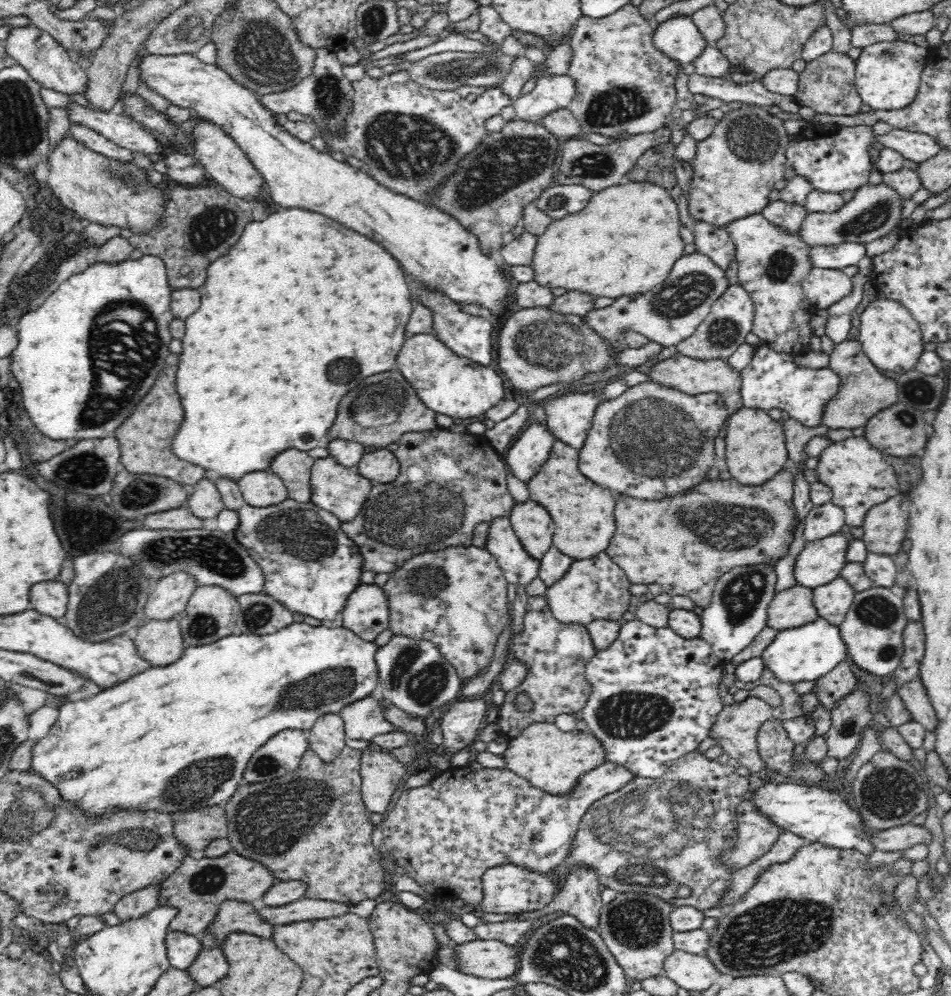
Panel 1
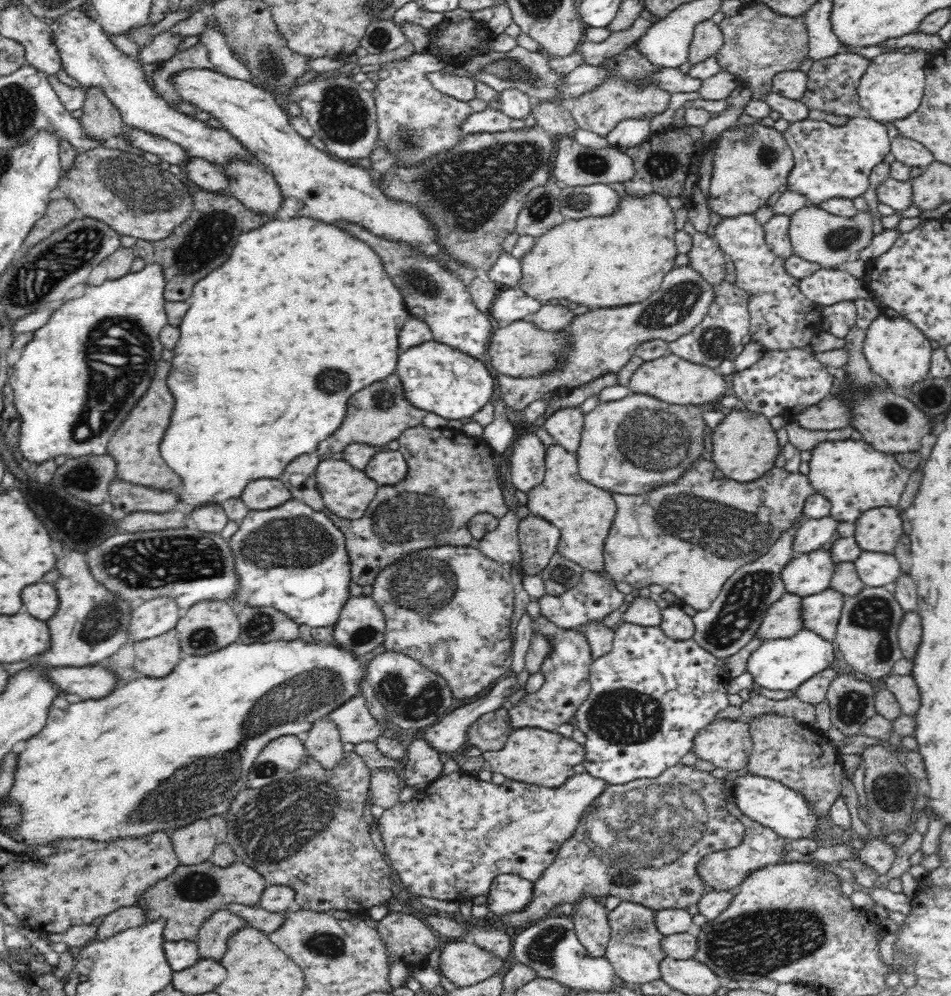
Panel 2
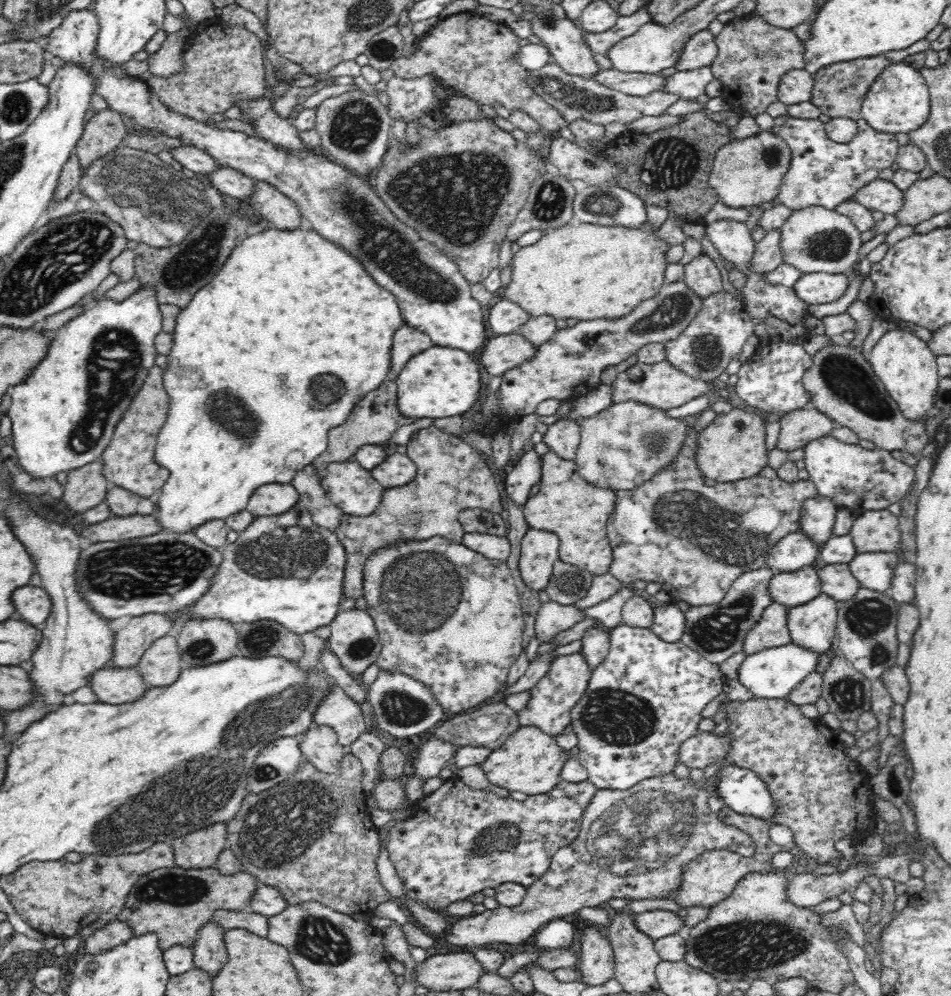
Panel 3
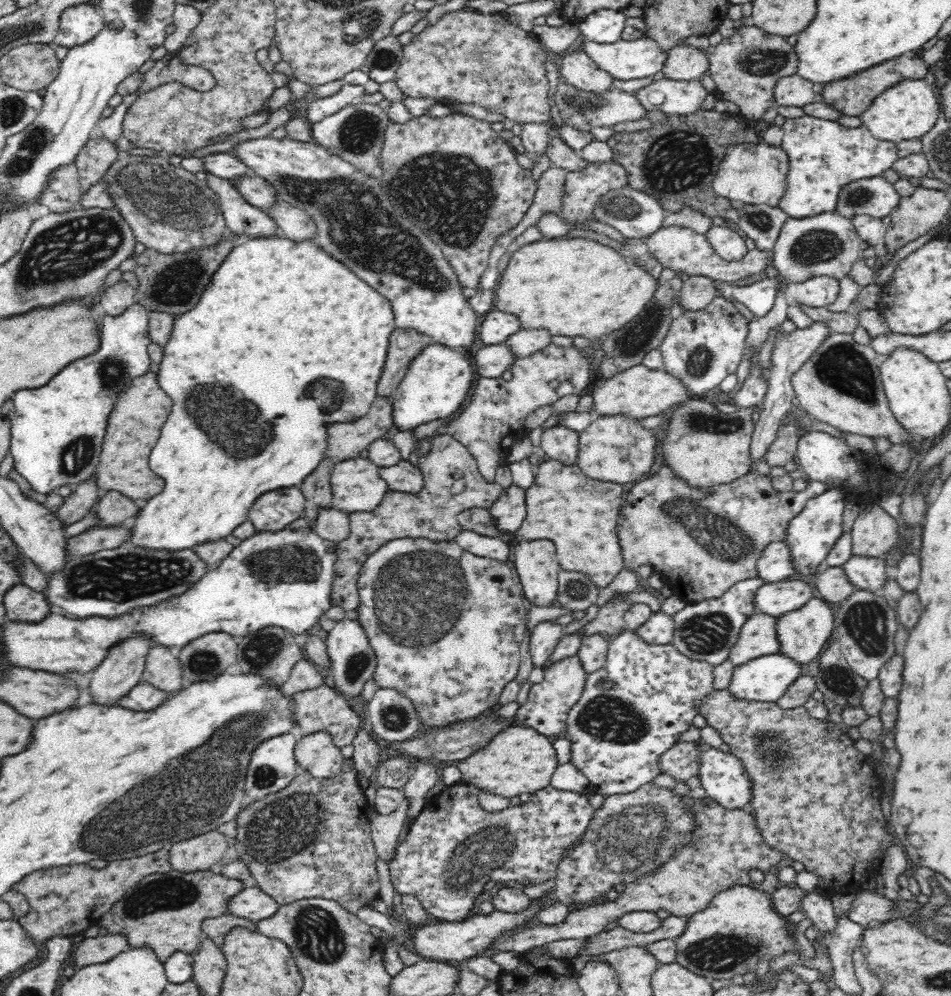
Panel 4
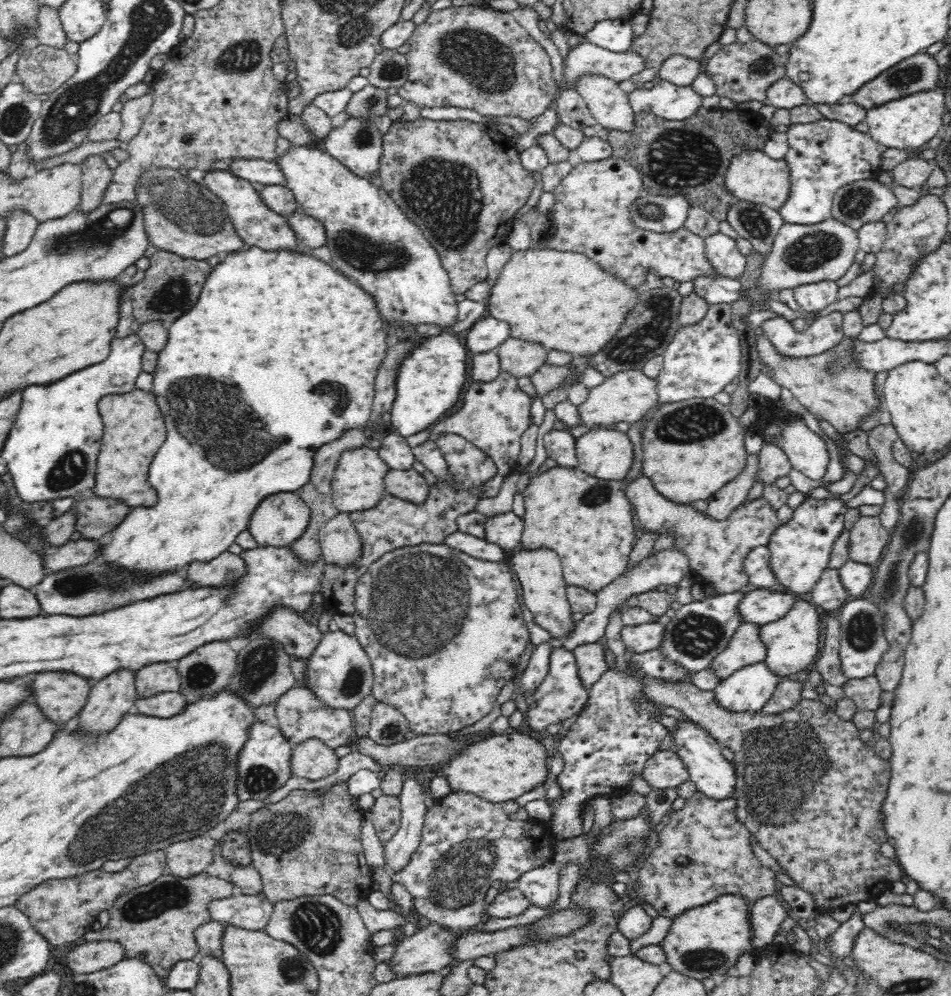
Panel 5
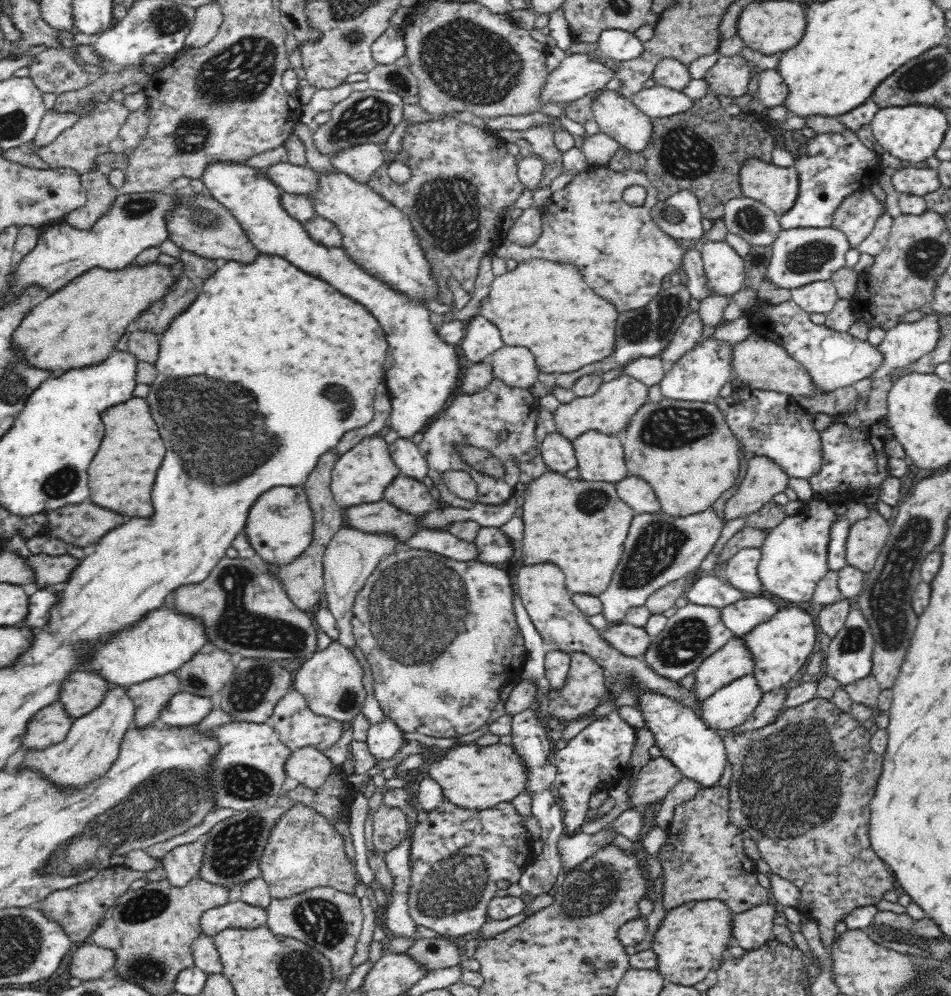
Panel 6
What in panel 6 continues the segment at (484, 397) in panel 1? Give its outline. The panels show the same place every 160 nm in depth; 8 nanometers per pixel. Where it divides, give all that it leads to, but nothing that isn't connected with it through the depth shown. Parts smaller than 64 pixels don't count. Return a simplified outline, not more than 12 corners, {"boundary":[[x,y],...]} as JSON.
{"boundary":[[247,160],[201,180],[261,255],[360,302],[388,336],[390,426],[424,430],[458,386],[431,311],[316,242]]}

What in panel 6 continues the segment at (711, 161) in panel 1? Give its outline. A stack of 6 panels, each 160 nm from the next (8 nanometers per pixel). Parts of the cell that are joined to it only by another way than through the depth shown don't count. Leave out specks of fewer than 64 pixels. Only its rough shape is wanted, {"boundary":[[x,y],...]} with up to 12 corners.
{"boundary":[[748,160],[744,196],[776,215],[798,200],[796,167]]}

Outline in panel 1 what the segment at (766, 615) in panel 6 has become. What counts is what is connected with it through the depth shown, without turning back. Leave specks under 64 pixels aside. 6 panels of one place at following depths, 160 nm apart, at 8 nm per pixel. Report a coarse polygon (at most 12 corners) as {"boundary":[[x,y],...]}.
{"boundary":[[842,531],[806,541],[794,566],[797,585],[836,580],[847,564]]}

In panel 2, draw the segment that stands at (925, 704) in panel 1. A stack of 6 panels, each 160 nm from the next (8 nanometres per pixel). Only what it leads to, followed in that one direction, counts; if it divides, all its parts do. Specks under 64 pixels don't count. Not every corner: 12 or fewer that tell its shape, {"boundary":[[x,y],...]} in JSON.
{"boundary":[[893,674],[880,686],[911,717],[920,708],[920,691],[909,676]]}

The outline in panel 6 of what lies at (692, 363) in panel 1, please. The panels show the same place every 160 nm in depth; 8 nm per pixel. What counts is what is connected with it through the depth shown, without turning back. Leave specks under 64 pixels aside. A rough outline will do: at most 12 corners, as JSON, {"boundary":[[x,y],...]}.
{"boundary":[[621,374],[552,412],[570,442],[620,435],[646,404],[647,384]]}

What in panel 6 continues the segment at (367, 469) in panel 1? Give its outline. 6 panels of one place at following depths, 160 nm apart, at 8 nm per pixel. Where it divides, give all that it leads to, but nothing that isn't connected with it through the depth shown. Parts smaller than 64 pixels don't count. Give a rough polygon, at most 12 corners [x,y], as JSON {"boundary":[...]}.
{"boundary":[[397,475],[383,499],[420,518],[434,508],[422,481]]}

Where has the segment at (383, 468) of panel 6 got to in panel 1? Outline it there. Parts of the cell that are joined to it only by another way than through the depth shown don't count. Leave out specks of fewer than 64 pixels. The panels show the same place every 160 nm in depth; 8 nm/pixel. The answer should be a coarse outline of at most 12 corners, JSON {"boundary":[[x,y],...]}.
{"boundary":[[332,456],[314,461],[311,502],[343,523],[362,510],[372,482]]}

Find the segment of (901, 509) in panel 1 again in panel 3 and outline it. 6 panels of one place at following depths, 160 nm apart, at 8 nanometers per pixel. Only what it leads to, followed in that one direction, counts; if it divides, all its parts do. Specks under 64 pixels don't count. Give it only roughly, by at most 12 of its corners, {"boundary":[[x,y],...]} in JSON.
{"boundary":[[888,509],[857,513],[849,535],[858,554],[900,550]]}

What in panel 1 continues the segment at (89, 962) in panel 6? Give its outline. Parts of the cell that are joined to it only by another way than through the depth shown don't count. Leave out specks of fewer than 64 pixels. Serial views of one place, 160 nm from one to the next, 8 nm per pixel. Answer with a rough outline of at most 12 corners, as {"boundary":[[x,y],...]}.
{"boundary":[[158,886],[124,896],[113,912],[120,922],[158,907]]}

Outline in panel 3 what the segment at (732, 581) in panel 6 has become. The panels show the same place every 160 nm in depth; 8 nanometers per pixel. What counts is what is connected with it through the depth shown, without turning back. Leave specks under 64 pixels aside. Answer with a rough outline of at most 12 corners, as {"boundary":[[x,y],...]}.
{"boundary":[[804,533],[781,538],[766,558],[775,574],[817,561],[819,548]]}

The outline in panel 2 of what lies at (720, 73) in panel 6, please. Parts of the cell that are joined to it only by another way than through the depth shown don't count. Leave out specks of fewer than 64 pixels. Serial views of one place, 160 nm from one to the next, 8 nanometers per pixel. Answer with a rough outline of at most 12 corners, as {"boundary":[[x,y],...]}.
{"boundary":[[762,2],[723,19],[720,71],[754,100],[809,58],[801,18]]}

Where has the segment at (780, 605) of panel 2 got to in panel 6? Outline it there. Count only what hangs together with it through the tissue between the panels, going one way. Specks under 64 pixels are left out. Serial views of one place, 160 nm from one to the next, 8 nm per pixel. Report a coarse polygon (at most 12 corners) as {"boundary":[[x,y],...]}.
{"boundary":[[740,637],[702,660],[690,692],[702,703],[750,675],[754,661]]}

